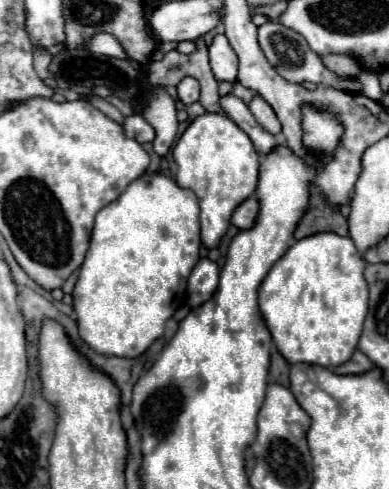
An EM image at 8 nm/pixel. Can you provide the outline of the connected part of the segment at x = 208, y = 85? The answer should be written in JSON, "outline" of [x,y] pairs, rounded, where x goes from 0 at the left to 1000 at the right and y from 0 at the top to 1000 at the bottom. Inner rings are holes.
{"outline":[[[512,74],[501,82],[501,94],[506,94],[506,102],[486,115],[434,115],[434,110],[424,110],[424,119],[414,127],[383,127],[373,172],[383,172],[383,176],[455,176],[476,155],[491,155],[517,176],[512,213],[532,229],[578,233],[568,213],[563,213],[563,204],[568,204],[568,196],[558,192],[563,168],[553,164],[553,155],[537,139],[532,90],[522,82],[522,74]]]}

